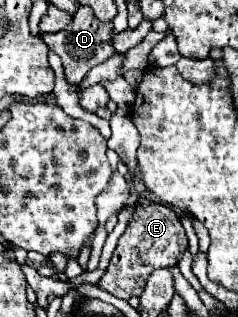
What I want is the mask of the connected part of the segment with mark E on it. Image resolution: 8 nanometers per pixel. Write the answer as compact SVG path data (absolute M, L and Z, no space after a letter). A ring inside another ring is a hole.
M160 202L146 204L142 210L136 210L126 232L120 236L118 246L110 258L110 264L104 272L104 276L98 282L98 286L122 300L140 296L146 286L148 276L156 268L176 266L186 250L188 250L188 238L186 238L184 228L182 228L178 216L174 214L174 210L170 206L162 206Z

